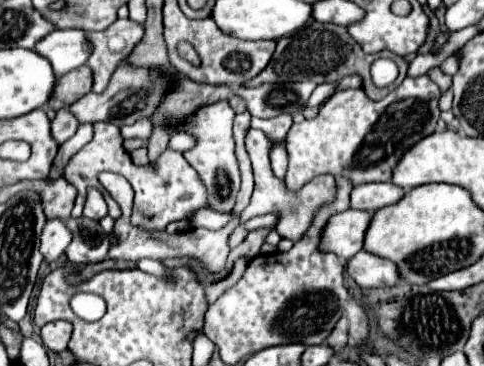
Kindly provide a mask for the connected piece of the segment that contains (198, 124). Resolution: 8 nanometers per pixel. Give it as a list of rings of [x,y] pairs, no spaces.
[[[217,101],[211,105],[205,105],[199,109],[199,113],[193,117],[191,125],[187,125],[187,133],[197,137],[197,145],[189,151],[185,151],[185,159],[187,163],[199,173],[201,181],[205,183],[207,191],[209,191],[209,201],[211,207],[215,211],[223,211],[223,213],[231,213],[233,205],[235,205],[235,197],[241,185],[241,177],[239,177],[239,165],[235,159],[235,143],[233,143],[233,119],[235,119],[235,111],[231,109],[231,105],[227,101]]]

